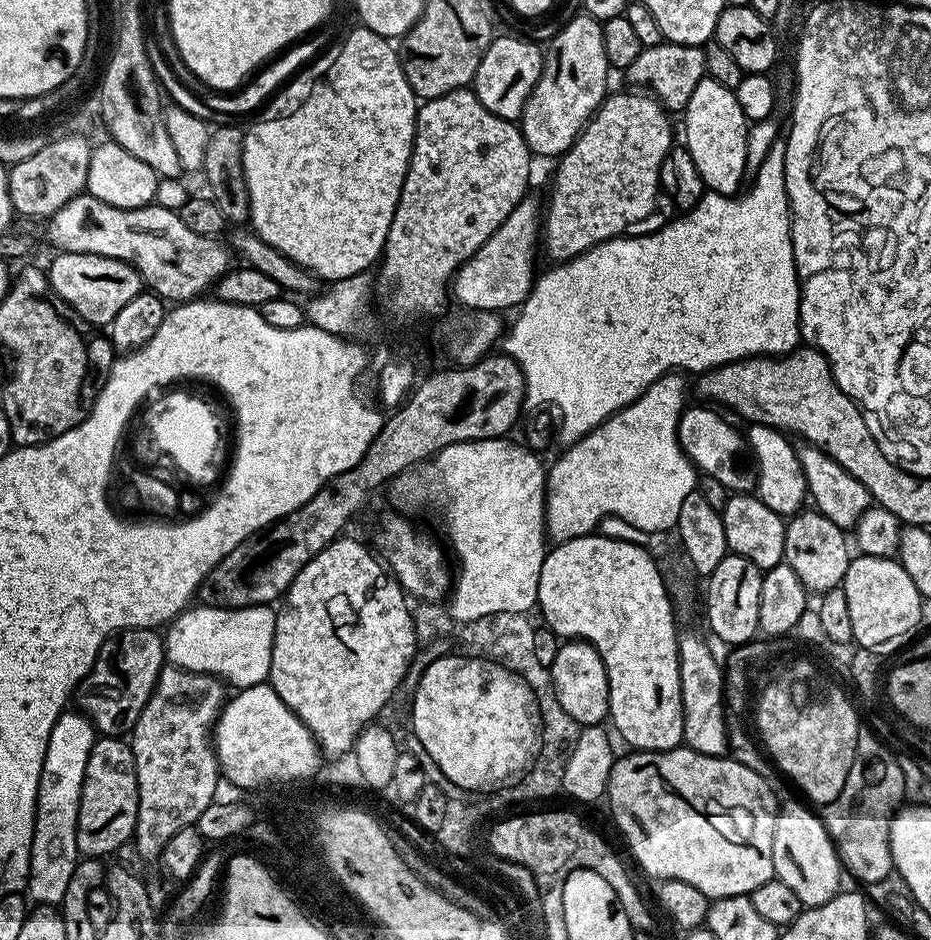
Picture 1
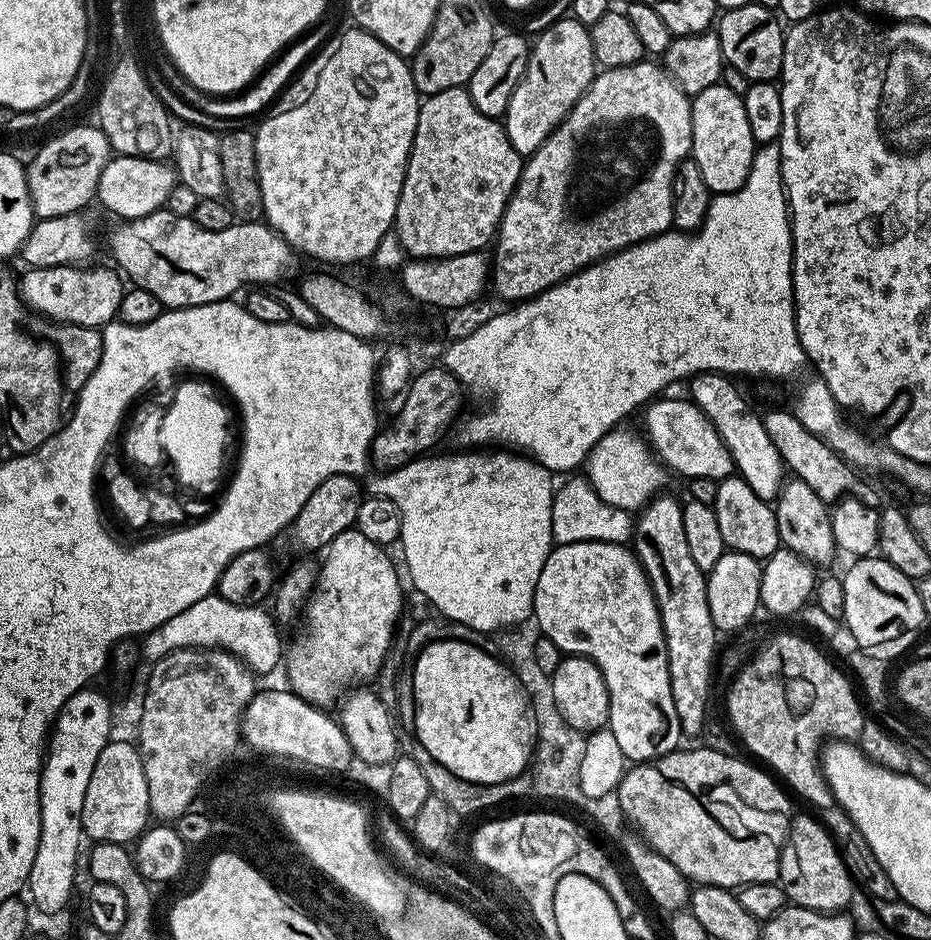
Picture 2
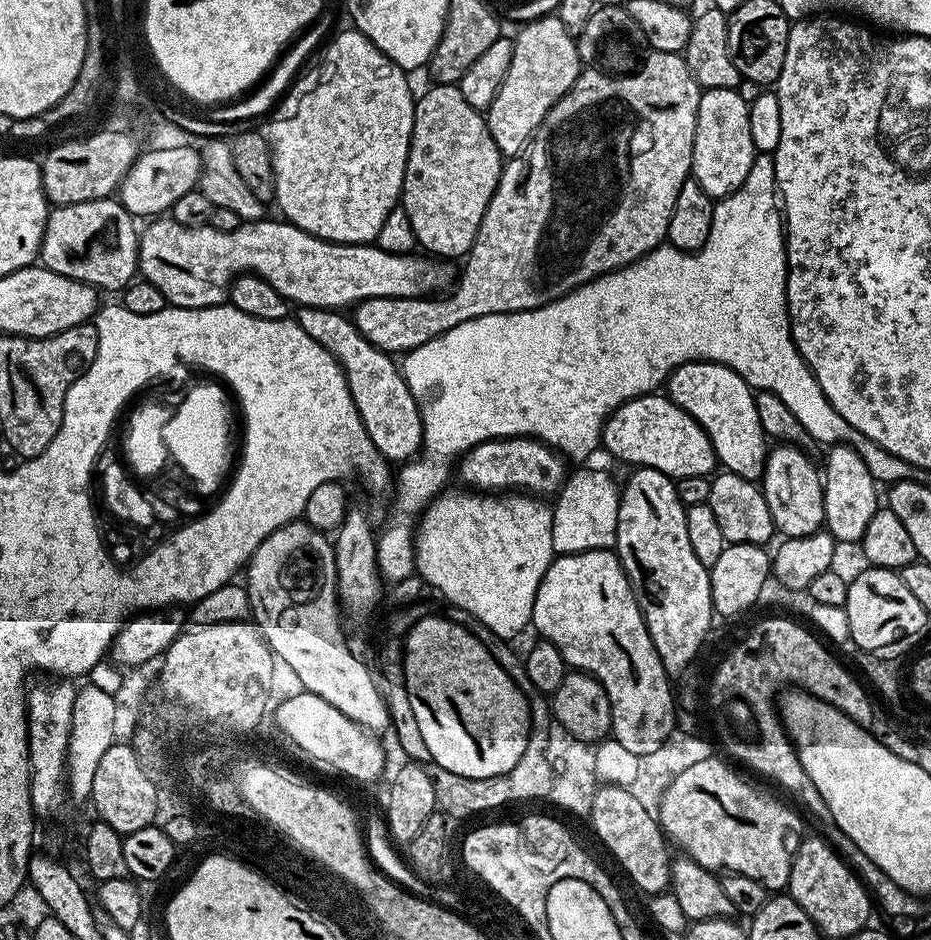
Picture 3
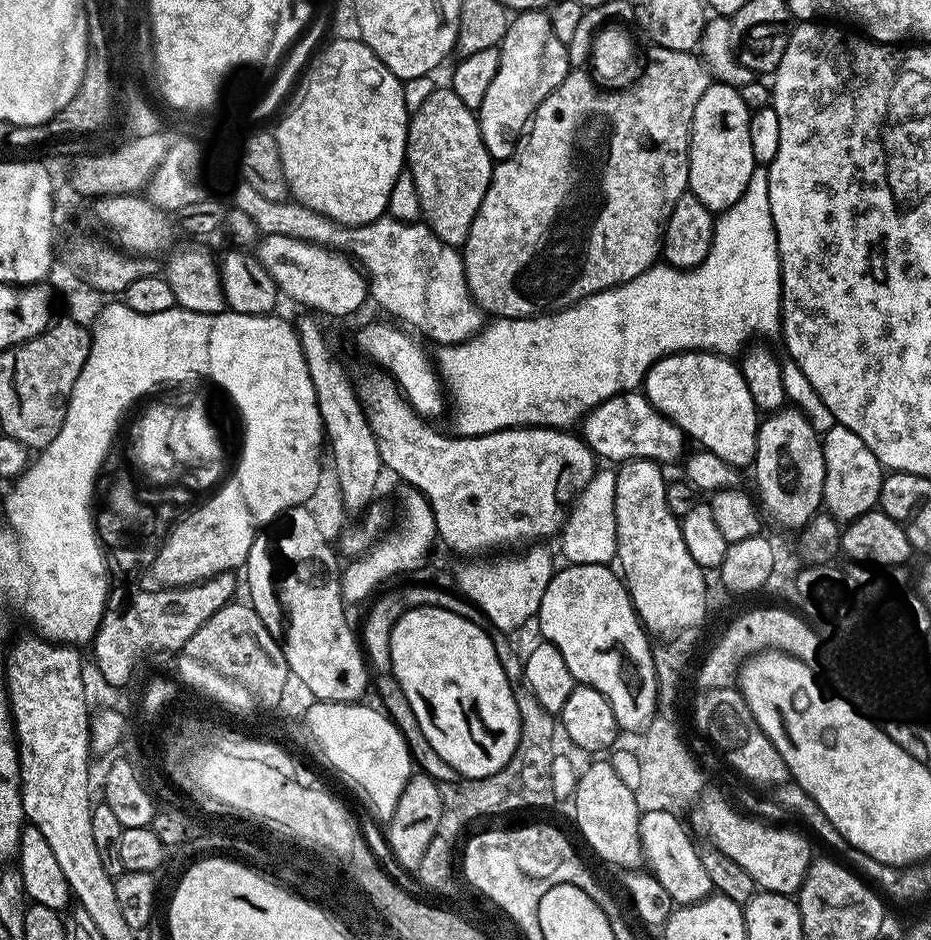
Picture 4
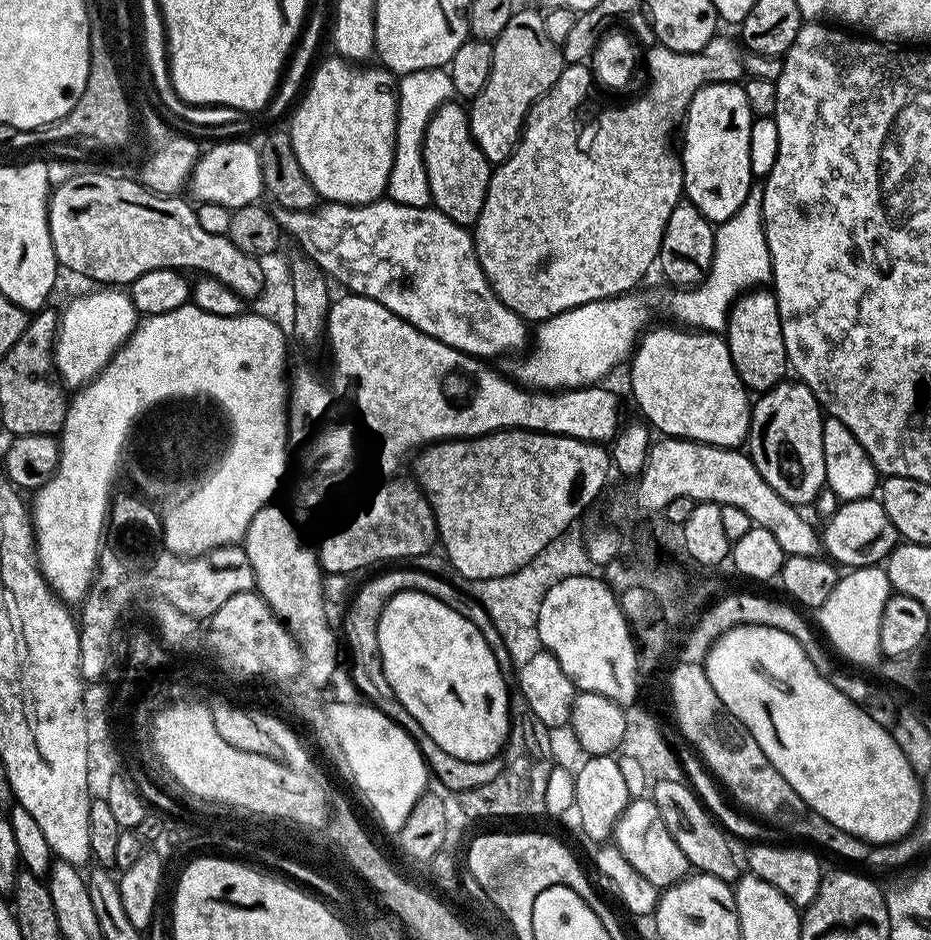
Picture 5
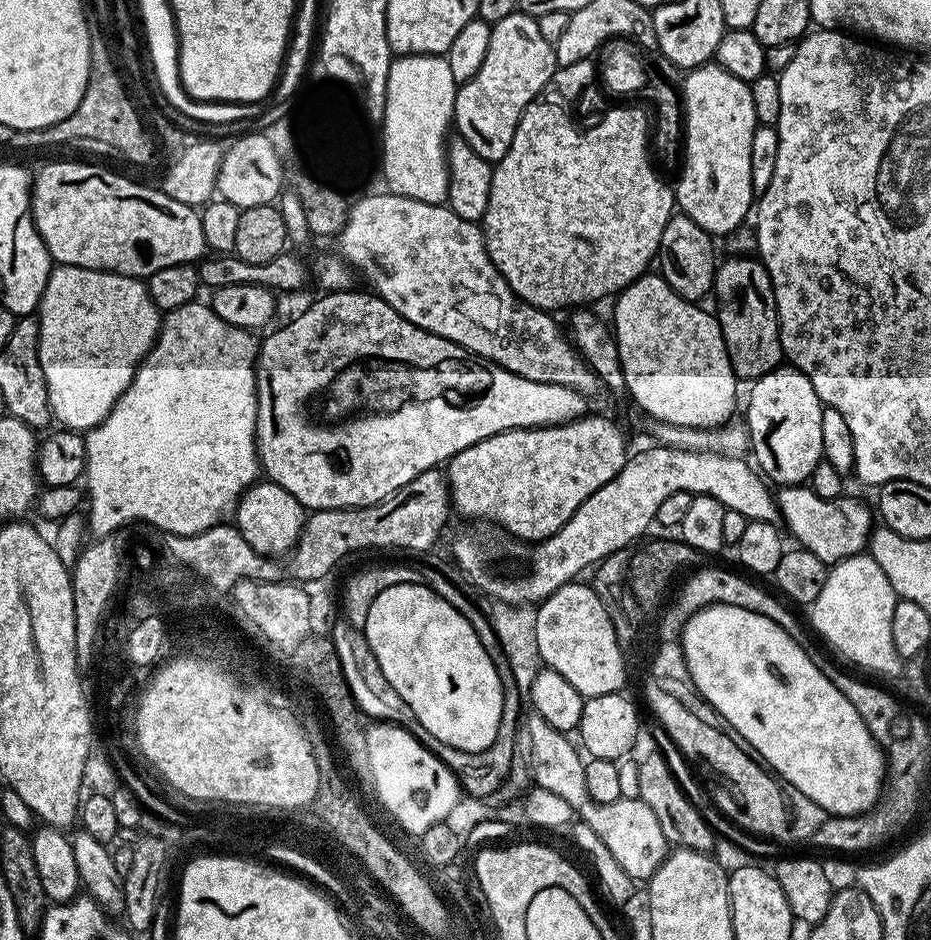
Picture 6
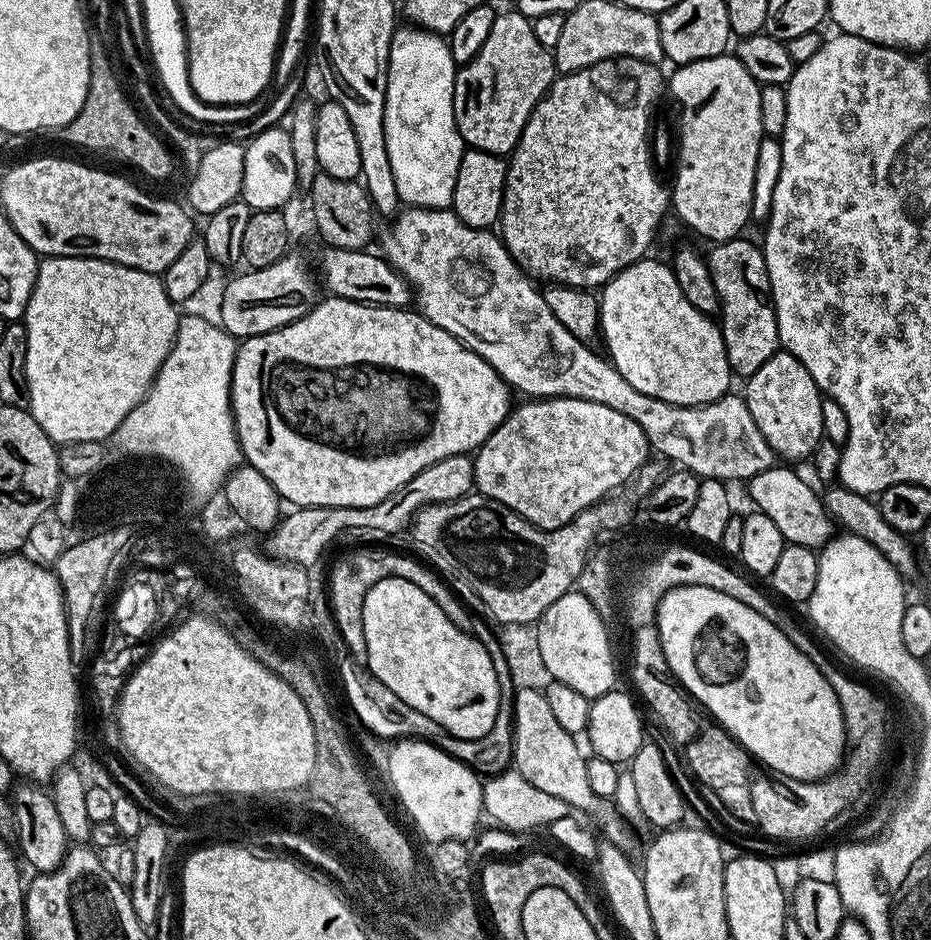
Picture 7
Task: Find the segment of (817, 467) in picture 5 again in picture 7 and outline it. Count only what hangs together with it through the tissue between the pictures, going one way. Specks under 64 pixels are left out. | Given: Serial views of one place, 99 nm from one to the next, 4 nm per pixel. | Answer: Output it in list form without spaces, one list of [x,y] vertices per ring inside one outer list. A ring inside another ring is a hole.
[[[777,350],[769,360],[762,362],[762,366],[758,366],[758,370],[754,370],[752,376],[747,377],[745,384],[748,385],[742,390],[742,397],[747,402],[750,414],[753,415],[763,438],[766,438],[775,455],[780,458],[785,456],[788,460],[806,459],[819,446],[820,440],[822,441],[825,435],[822,393],[816,384],[815,376],[810,374],[810,370],[806,370],[806,366],[802,366],[802,362],[798,362],[798,358],[783,350]]]

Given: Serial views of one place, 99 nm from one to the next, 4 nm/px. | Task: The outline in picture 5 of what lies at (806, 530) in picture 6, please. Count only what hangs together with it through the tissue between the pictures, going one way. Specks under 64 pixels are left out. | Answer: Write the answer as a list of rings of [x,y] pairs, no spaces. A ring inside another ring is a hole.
[[[879,499],[846,500],[837,507],[833,516],[827,517],[825,528],[822,528],[823,551],[827,559],[843,566],[845,569],[870,568],[880,566],[888,559],[888,555],[894,551],[898,543],[898,533],[894,522],[890,522],[890,514],[886,514],[883,504]]]

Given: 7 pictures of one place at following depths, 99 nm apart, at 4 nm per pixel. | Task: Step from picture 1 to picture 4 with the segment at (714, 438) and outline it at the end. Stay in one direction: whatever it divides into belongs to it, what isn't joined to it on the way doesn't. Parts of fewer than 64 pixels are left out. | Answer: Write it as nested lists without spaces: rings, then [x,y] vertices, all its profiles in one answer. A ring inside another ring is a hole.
[[[640,390],[611,396],[598,406],[594,406],[584,415],[578,432],[592,455],[604,462],[655,460],[657,463],[666,464],[683,457],[682,452],[686,443],[684,432],[660,413]]]

